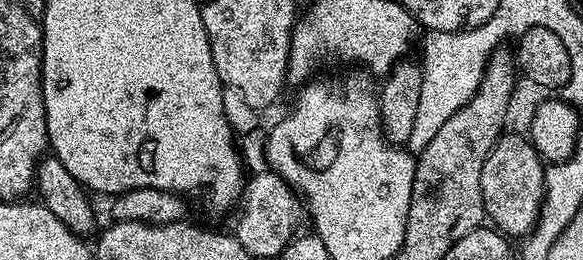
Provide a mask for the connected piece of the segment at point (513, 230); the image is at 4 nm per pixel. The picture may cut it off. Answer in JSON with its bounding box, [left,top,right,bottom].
[480,133,546,240]

